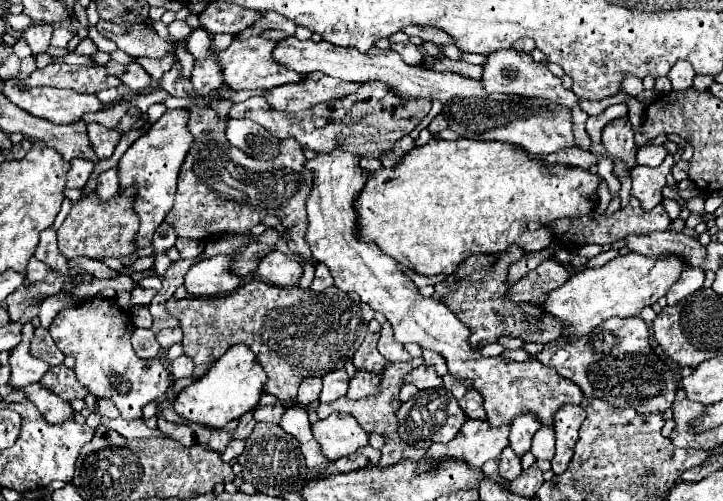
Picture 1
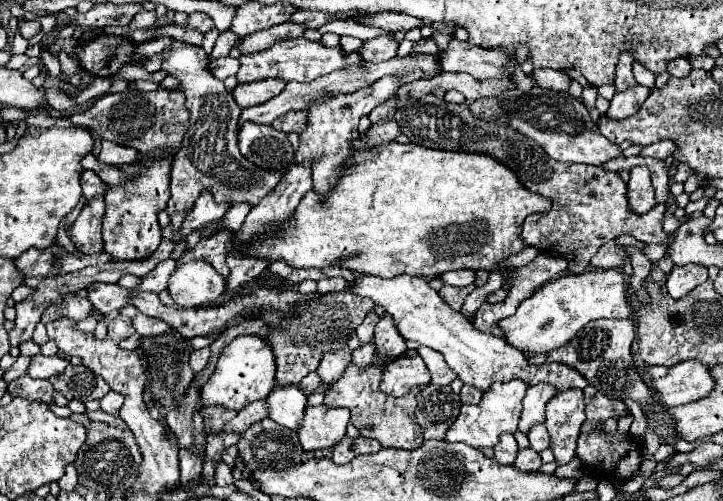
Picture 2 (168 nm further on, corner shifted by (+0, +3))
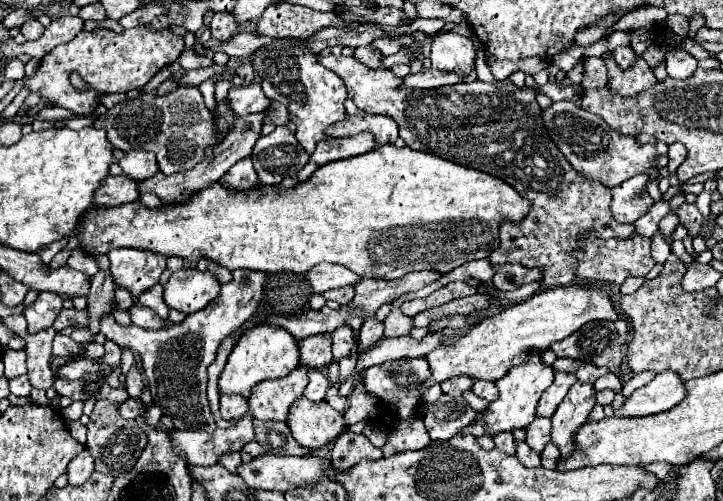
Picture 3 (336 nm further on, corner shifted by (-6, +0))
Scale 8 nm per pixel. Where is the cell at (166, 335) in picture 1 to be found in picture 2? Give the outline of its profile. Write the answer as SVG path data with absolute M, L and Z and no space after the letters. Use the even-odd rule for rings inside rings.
M138 313L138 315L132 319L132 323L134 323L136 333L142 335L142 337L156 337L156 335L166 335L166 333L172 331L170 325L162 323L162 321L156 319L156 317L146 317L144 313Z

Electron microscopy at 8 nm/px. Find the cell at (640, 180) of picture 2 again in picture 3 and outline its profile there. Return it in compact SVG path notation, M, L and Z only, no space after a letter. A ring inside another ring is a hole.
M638 174L624 184L612 188L612 202L610 202L610 212L616 222L620 224L634 224L640 216L648 212L648 208L654 204L654 200L646 196L638 196L636 188L644 188L648 176Z

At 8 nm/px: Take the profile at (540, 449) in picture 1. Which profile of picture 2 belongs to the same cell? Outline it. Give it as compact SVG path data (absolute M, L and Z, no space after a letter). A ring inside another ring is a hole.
M534 425L530 429L530 433L528 433L528 439L530 439L530 447L536 453L540 453L540 451L544 451L544 449L550 447L550 435L548 435L548 431L546 431L544 425Z

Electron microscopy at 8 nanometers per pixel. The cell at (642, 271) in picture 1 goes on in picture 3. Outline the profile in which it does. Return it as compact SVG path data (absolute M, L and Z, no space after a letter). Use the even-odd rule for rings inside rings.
M568 286L568 288L544 288L526 302L506 308L502 314L480 322L466 336L452 344L444 344L426 356L430 364L430 378L424 382L424 390L442 384L456 376L470 376L472 380L500 380L510 366L520 364L526 358L528 348L544 352L552 342L564 340L580 326L592 320L616 320L618 314L606 292L594 286Z

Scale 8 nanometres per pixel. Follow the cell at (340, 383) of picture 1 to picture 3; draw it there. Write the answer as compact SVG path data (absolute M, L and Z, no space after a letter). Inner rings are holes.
M342 324L338 326L334 332L332 332L332 354L334 354L334 360L340 360L344 356L350 354L352 350L352 344L354 344L354 332L348 324Z

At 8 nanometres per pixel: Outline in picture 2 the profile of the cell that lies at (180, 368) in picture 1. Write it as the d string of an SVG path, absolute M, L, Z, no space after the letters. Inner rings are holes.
M208 347L206 349L198 349L198 351L192 351L188 365L194 369L194 373L198 373L198 371L202 371L206 367L208 357L210 357L210 349Z

